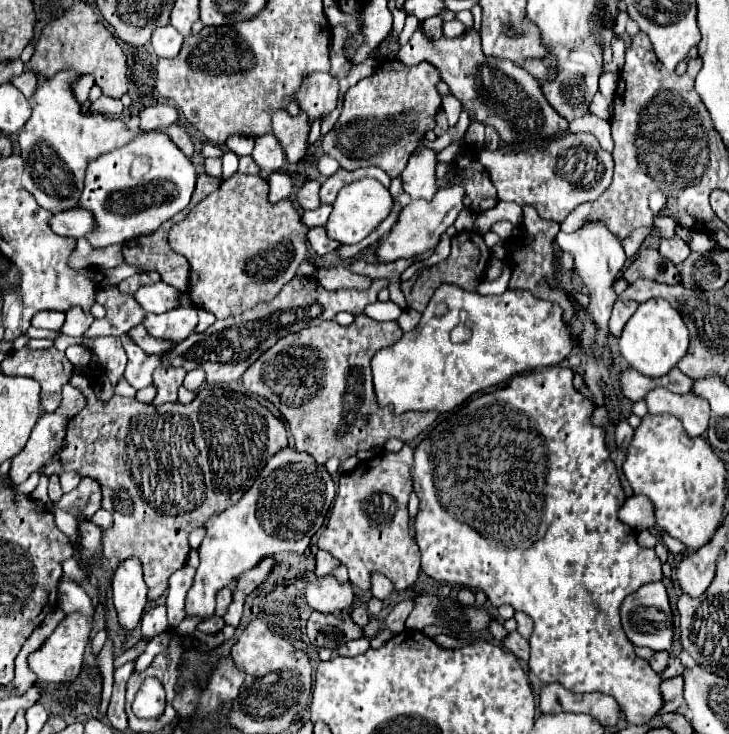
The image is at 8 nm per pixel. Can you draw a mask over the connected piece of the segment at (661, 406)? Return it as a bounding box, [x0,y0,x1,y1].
[645,389,709,437]

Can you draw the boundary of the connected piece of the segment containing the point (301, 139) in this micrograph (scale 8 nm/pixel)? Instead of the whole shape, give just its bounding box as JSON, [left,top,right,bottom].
[273,111,309,163]

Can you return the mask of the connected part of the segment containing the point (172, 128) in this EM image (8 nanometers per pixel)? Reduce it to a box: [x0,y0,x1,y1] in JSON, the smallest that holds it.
[165,125,193,157]

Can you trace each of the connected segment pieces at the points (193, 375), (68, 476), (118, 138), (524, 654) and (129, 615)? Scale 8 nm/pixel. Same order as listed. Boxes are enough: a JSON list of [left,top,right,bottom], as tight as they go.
[[183,367,205,391],[59,473,81,493],[19,69,139,211],[503,631,529,661],[111,559,147,631]]

